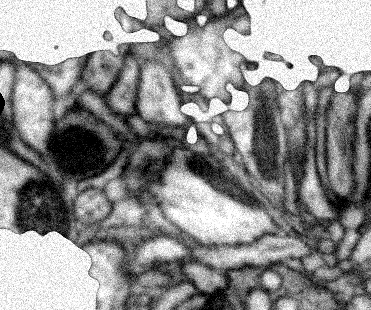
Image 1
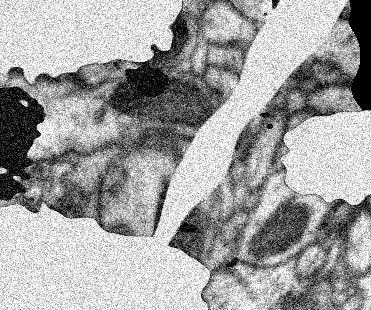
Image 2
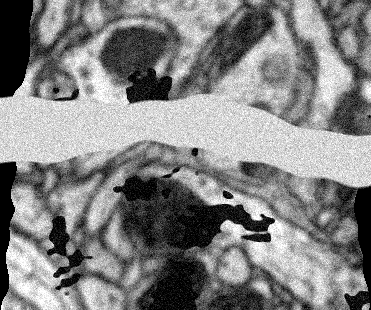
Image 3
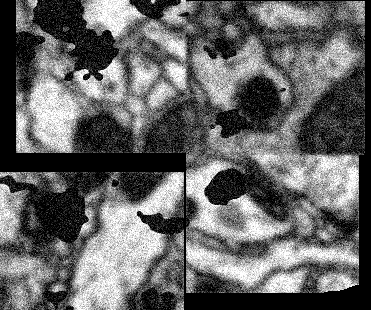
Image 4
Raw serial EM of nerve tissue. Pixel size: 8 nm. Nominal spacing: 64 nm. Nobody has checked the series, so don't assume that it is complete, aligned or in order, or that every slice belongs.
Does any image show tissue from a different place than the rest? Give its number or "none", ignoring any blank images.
none

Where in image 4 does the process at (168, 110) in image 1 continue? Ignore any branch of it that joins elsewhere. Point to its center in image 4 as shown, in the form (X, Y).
(163, 93)

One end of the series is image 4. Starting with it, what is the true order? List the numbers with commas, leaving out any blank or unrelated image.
4, 3, 2, 1

